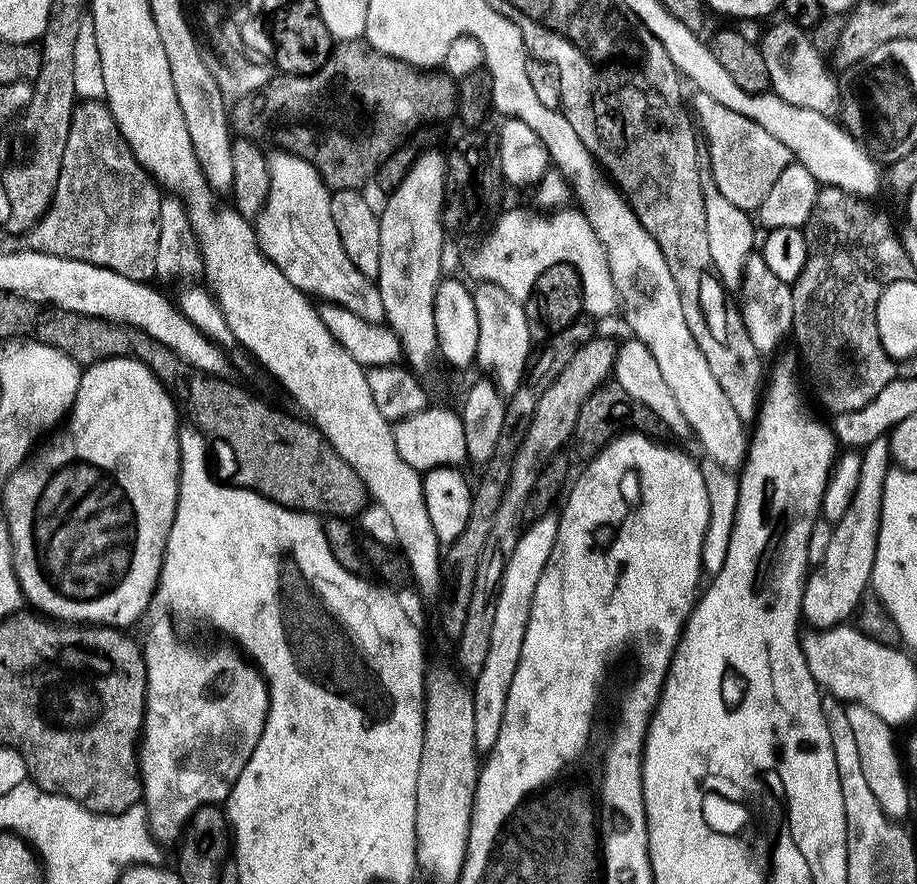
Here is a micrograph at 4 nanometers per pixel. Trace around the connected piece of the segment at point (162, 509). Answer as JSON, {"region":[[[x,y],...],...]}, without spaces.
{"region":[[[115,356],[112,360],[99,360],[97,364],[87,365],[81,371],[76,400],[72,403],[72,411],[68,413],[62,427],[55,435],[48,438],[53,440],[45,439],[19,468],[14,469],[12,477],[2,489],[4,496],[2,515],[8,523],[8,533],[12,543],[12,565],[20,589],[24,591],[25,601],[37,613],[57,622],[111,626],[124,630],[129,627],[127,624],[134,623],[143,614],[148,603],[153,603],[156,583],[160,580],[160,563],[164,561],[166,538],[170,534],[170,526],[174,522],[178,502],[181,425],[176,424],[176,412],[178,416],[178,405],[171,391],[143,362],[131,356]]]}

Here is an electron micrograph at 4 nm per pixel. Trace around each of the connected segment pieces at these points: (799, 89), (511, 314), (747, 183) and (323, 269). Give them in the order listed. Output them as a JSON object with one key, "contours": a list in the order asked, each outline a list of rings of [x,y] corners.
{"contours":[[[[789,20],[772,25],[759,39],[759,50],[764,56],[770,82],[770,90],[782,100],[794,106],[816,110],[829,116],[835,115],[840,106],[842,90],[828,70],[821,54],[810,42],[805,29]]],[[[481,283],[474,295],[478,314],[478,350],[475,363],[481,364],[489,372],[485,373],[500,392],[510,394],[518,390],[524,370],[534,352],[525,305],[519,300],[513,300],[494,283]]],[[[697,91],[694,96],[690,108],[703,139],[704,136],[708,139],[713,182],[717,184],[723,198],[728,198],[734,206],[745,210],[759,209],[770,186],[778,182],[778,174],[782,174],[785,166],[793,163],[792,152],[750,118],[720,106],[702,92]]],[[[281,150],[267,157],[269,170],[269,192],[265,204],[254,220],[256,241],[262,254],[290,282],[299,292],[315,298],[317,301],[337,304],[371,324],[379,324],[385,319],[382,299],[379,290],[373,281],[366,279],[359,270],[346,258],[346,250],[342,250],[342,238],[338,238],[338,226],[334,226],[334,218],[330,210],[330,188],[324,185],[325,177],[315,168],[308,159],[294,156]]]]}

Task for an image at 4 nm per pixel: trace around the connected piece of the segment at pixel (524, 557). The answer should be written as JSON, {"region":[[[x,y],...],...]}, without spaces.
{"region":[[[556,514],[535,517],[531,521],[532,525],[529,523],[523,529],[510,560],[506,562],[505,572],[497,591],[494,626],[491,627],[486,662],[470,684],[474,702],[474,742],[477,753],[491,752],[494,742],[498,742],[498,733],[502,731],[502,714],[506,714],[510,682],[514,682],[514,670],[518,670],[518,658],[522,658],[522,638],[526,638],[534,590],[538,590],[538,578],[542,578],[542,570],[546,570],[550,550],[554,550],[559,521],[559,515]]]}

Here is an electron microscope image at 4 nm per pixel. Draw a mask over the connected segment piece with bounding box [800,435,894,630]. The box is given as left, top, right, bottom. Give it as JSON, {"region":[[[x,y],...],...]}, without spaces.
{"region":[[[878,437],[864,446],[860,452],[860,461],[862,474],[858,474],[858,490],[854,490],[854,498],[850,498],[850,507],[846,514],[842,514],[838,523],[832,525],[826,558],[822,558],[822,562],[811,569],[804,582],[804,597],[800,603],[802,616],[816,630],[843,625],[847,621],[844,619],[847,616],[849,619],[855,613],[857,604],[870,588],[876,539],[880,529],[884,479],[894,467],[889,437]]]}

